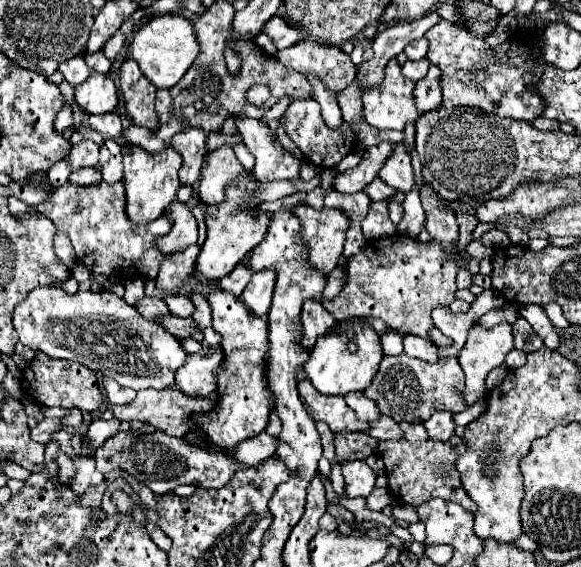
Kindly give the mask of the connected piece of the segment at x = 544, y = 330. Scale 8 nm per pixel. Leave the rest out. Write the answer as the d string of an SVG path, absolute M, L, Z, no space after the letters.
M529 305L529 307L521 307L521 317L525 317L531 327L537 331L537 335L543 339L543 345L551 351L557 351L559 347L559 333L557 329L551 325L551 321L547 319L543 307L537 305Z

